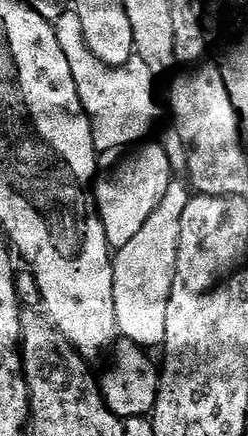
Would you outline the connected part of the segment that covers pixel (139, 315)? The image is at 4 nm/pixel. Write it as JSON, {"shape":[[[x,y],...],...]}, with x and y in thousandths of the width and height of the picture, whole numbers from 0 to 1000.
{"shape":[[[734,420],[681,422],[641,479],[593,498],[593,516],[544,534],[516,562],[480,569],[456,596],[472,755],[516,784],[573,800],[645,798],[673,764],[673,704],[714,624],[722,525],[770,454],[766,431]]]}

